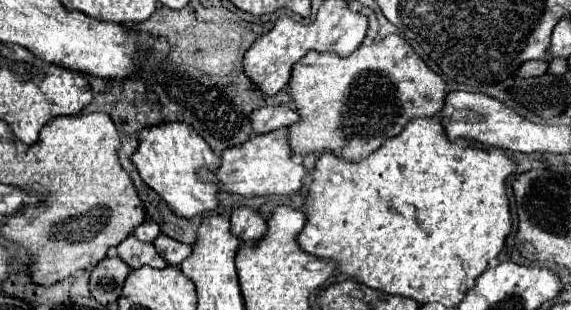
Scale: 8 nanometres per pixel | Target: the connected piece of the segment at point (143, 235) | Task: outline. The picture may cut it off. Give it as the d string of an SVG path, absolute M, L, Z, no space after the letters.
M143 221L137 229L135 229L135 237L137 239L143 239L143 241L153 241L155 237L157 237L157 233L161 233L161 229L159 229L159 225L157 223L153 223L153 221Z

